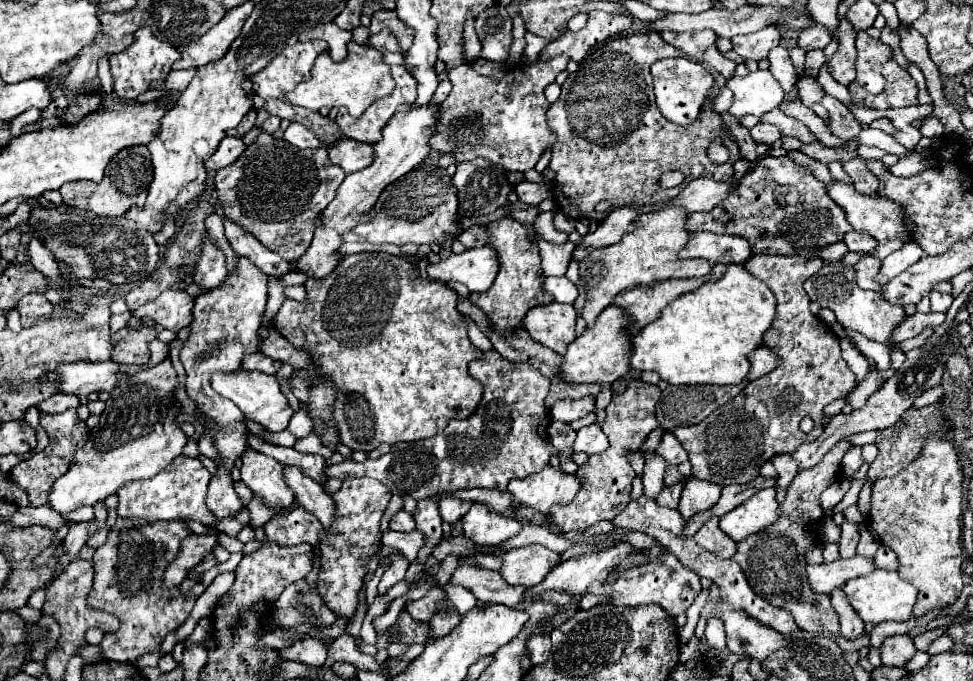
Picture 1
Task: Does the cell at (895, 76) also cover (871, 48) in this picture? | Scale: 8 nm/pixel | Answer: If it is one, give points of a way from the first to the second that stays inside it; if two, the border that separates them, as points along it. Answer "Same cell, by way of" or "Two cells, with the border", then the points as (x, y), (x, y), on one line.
Two cells, with the border (855, 80), (872, 94), (883, 92), (885, 82), (882, 68), (889, 59), (893, 58)

